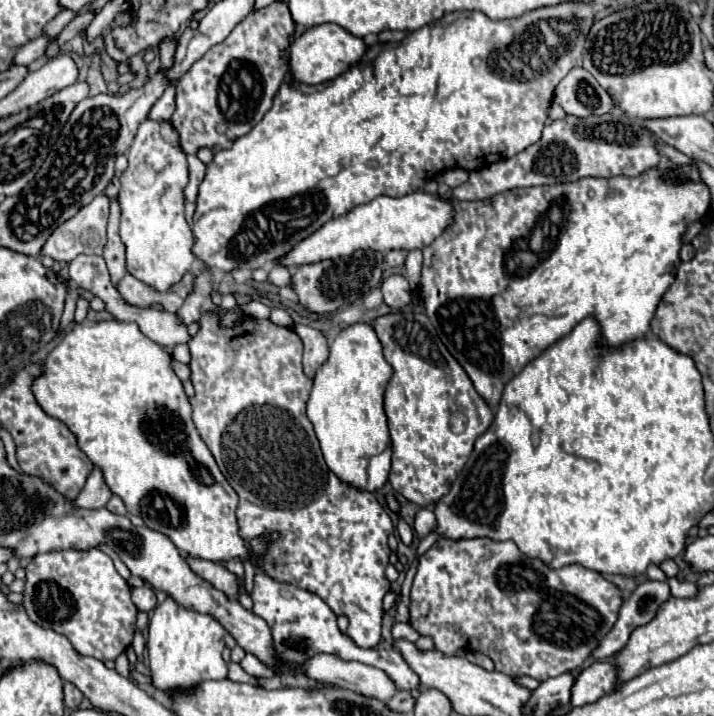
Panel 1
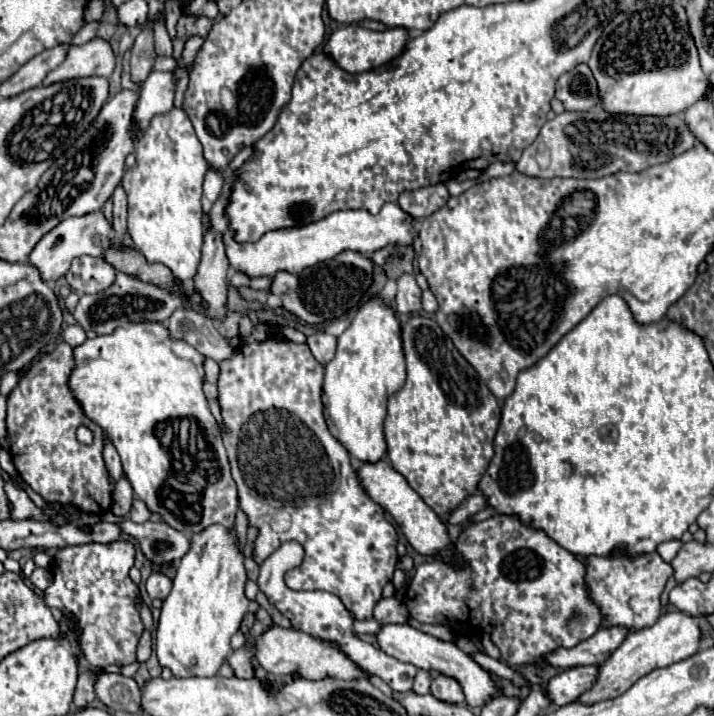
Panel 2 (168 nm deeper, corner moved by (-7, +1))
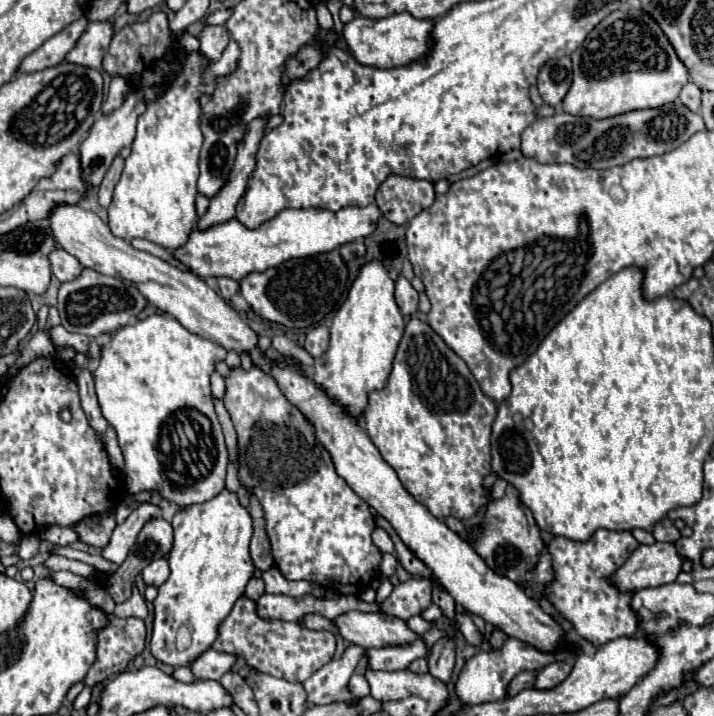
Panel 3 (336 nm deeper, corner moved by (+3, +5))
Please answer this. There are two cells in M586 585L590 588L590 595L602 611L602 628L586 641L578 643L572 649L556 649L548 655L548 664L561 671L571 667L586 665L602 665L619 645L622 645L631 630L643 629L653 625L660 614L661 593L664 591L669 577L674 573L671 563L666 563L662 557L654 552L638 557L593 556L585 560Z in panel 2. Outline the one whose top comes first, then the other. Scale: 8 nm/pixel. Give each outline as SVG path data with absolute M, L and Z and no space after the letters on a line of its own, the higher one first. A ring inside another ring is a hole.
M658 553L638 557L593 556L584 562L586 585L590 588L590 595L595 604L598 604L602 611L602 628L618 625L630 630L643 629L653 625L660 614L663 614L660 595L669 577L673 575L674 568L671 563L666 563Z
M624 626L600 628L595 635L578 643L572 649L556 649L548 655L548 664L561 671L571 667L602 665L619 645L622 645L631 630Z

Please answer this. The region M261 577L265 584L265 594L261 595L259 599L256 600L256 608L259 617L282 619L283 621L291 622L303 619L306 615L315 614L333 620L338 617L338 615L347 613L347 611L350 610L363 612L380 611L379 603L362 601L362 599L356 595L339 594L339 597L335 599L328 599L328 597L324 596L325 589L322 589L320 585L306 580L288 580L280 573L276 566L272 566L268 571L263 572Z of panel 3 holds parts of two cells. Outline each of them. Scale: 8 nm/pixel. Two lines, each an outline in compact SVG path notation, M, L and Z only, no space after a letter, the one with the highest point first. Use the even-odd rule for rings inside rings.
M276 566L263 572L262 579L265 584L265 594L279 594L289 597L300 597L307 594L315 595L315 597L322 597L325 595L325 589L320 585L311 583L306 580L288 580Z
M263 594L256 600L256 608L259 617L282 619L289 622L298 621L309 614L322 615L322 617L333 620L350 610L380 611L377 602L368 603L362 601L359 596L342 594L335 599L328 599L326 596L315 597L312 594L298 598L279 594Z

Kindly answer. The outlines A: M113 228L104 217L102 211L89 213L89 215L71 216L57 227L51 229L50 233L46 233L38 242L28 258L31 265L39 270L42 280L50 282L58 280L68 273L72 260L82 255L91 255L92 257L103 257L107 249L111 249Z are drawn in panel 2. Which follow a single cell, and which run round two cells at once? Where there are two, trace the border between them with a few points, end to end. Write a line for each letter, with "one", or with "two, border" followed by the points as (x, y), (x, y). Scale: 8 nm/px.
A: one

